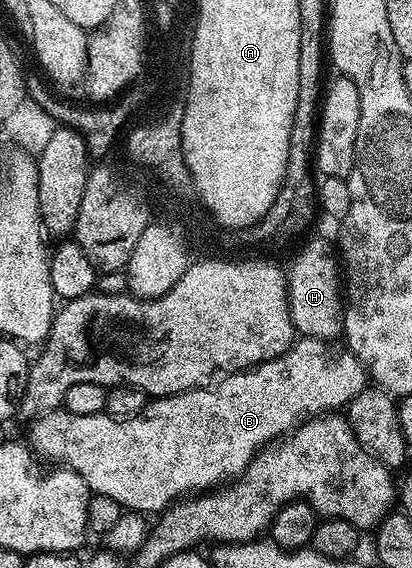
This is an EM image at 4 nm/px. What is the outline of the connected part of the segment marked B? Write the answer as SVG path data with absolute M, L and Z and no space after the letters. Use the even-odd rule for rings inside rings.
M297 338L286 353L270 361L223 376L207 387L153 398L144 407L143 415L129 419L113 419L107 413L75 415L63 409L49 411L31 420L26 439L41 460L49 459L52 465L78 473L92 495L110 497L128 513L163 513L181 497L207 493L239 479L268 444L315 416L347 408L352 399L366 390L370 376L364 364L351 353L332 356L328 347L331 346L322 339Z

